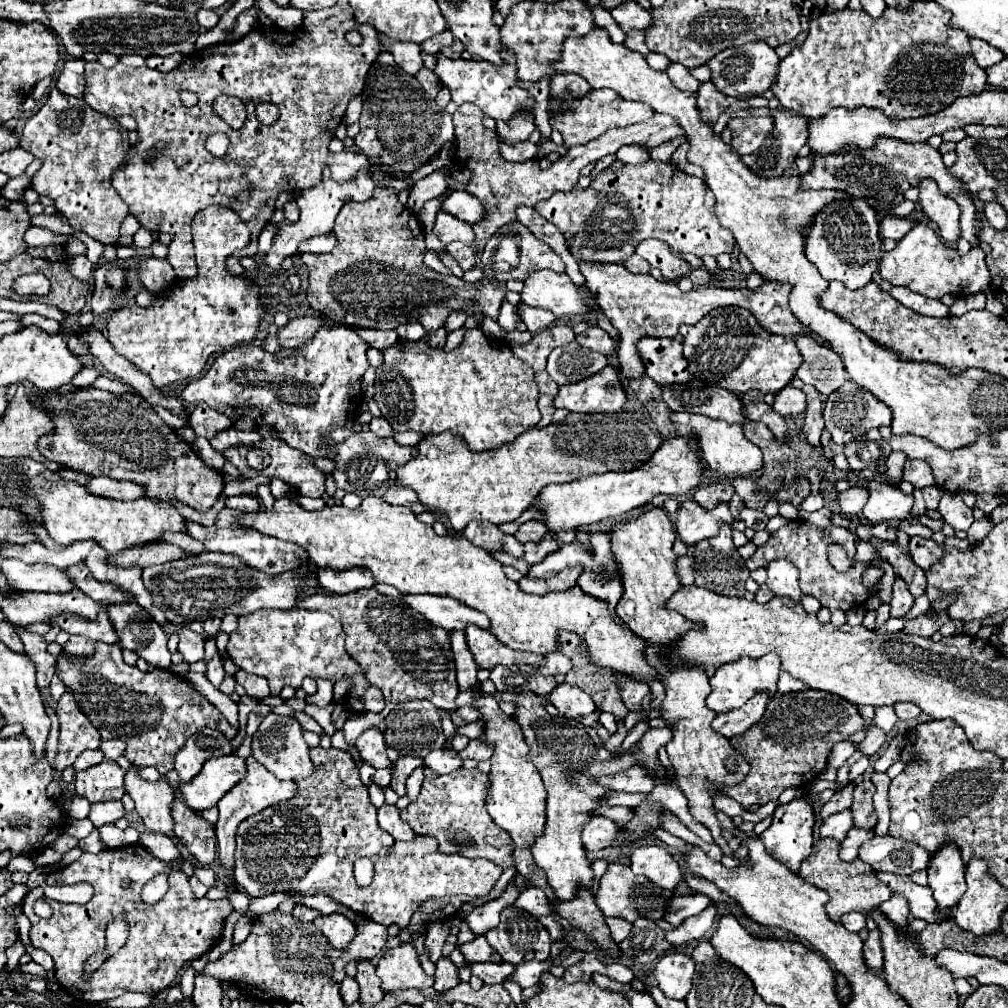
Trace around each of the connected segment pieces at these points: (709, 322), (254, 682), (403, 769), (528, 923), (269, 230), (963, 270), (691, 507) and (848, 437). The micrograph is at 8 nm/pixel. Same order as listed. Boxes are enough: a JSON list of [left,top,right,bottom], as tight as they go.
[[679,307,803,395],[235,671,269,699],[391,757,423,797],[487,907,551,963],[257,223,275,255],[879,221,991,299],[675,499,735,545],[823,381,891,445]]

